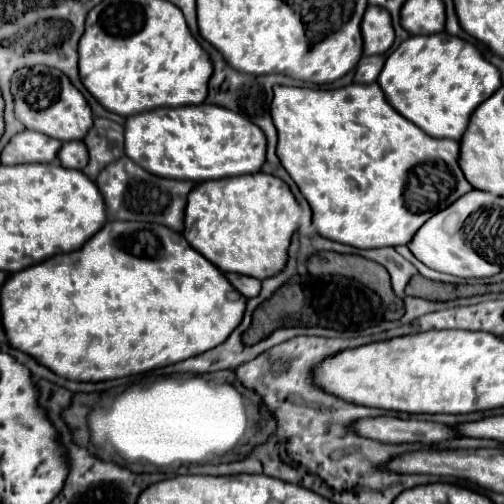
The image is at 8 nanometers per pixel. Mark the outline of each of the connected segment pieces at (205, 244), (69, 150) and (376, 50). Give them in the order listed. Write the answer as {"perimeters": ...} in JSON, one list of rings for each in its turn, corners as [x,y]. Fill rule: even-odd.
{"perimeters":[[[[256,172],[256,174],[230,176],[222,180],[206,180],[196,184],[192,188],[192,194],[188,194],[188,202],[184,208],[184,238],[194,246],[194,250],[198,250],[222,272],[236,272],[264,280],[278,274],[284,268],[290,238],[298,228],[300,216],[302,210],[294,194],[290,192],[288,184],[276,176]]],[[[80,140],[74,142],[64,142],[60,152],[58,152],[58,162],[64,168],[74,168],[74,170],[82,170],[88,164],[88,150],[86,144]]],[[[368,6],[362,20],[362,38],[364,38],[364,54],[384,54],[394,42],[394,30],[388,10],[380,6]]]]}

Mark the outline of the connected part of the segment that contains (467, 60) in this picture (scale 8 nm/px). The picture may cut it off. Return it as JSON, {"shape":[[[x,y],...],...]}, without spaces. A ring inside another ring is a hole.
{"shape":[[[446,32],[430,36],[410,36],[388,58],[376,80],[386,100],[404,118],[434,138],[460,140],[472,112],[488,100],[500,86],[500,72],[484,60],[480,50]]]}

